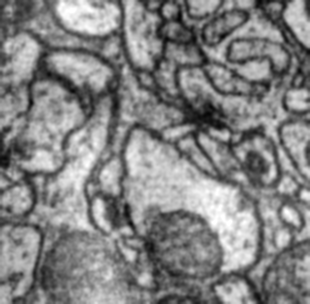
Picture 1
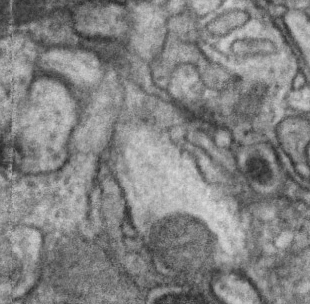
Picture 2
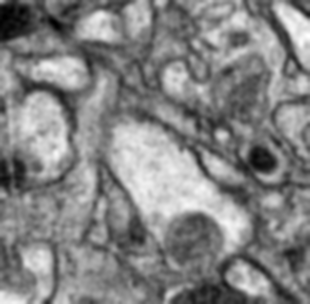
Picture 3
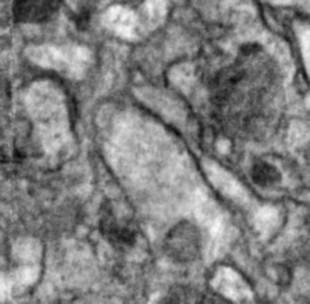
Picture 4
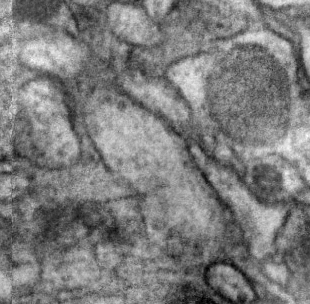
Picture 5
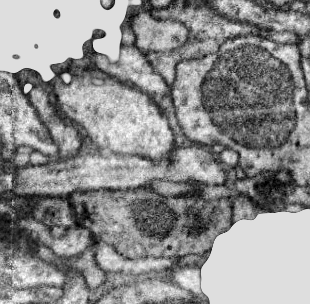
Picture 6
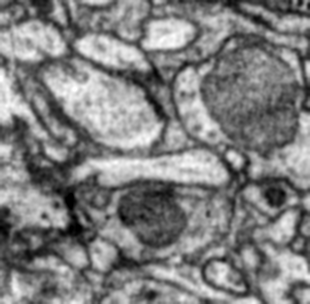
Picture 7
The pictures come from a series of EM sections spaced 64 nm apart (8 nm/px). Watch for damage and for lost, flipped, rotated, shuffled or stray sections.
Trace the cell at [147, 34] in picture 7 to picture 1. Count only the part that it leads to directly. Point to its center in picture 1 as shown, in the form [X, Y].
[88, 15]

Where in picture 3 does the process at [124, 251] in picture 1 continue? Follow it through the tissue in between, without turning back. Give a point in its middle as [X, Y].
[118, 220]

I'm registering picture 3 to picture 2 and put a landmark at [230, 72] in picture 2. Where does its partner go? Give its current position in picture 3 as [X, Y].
[221, 64]

